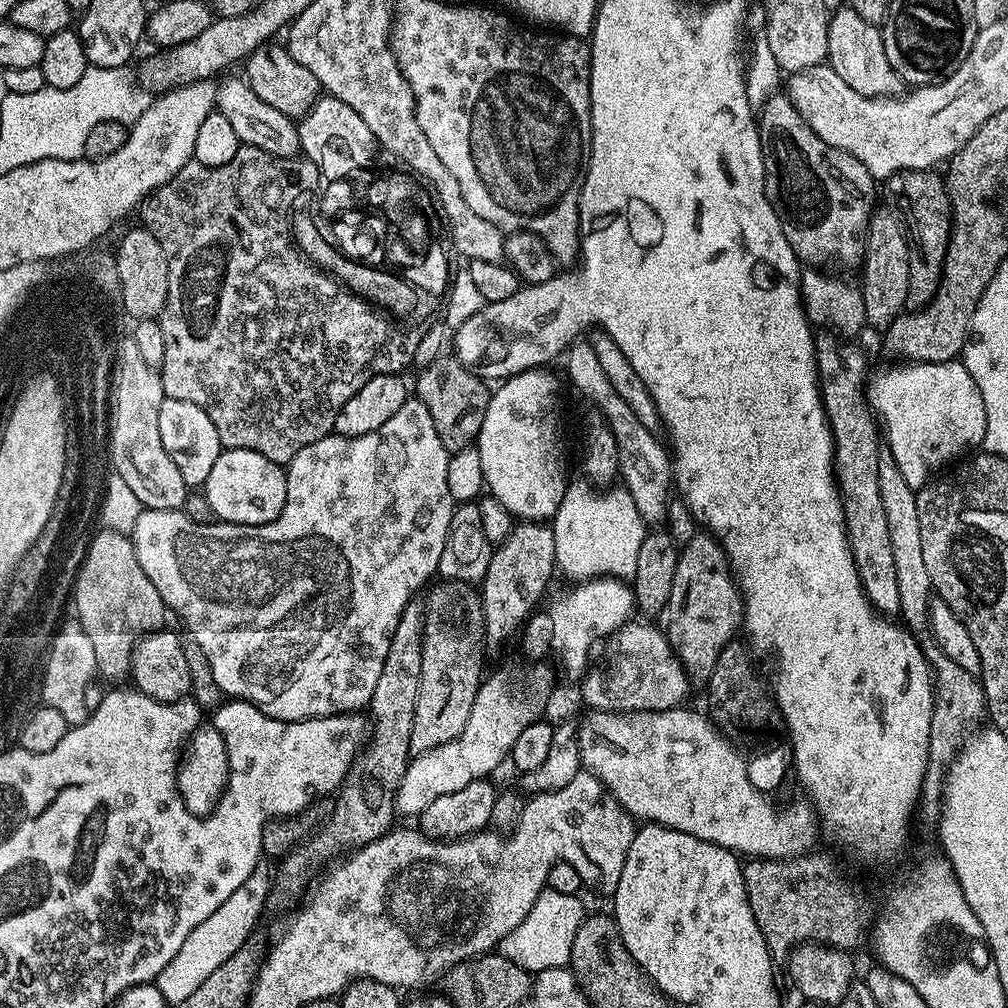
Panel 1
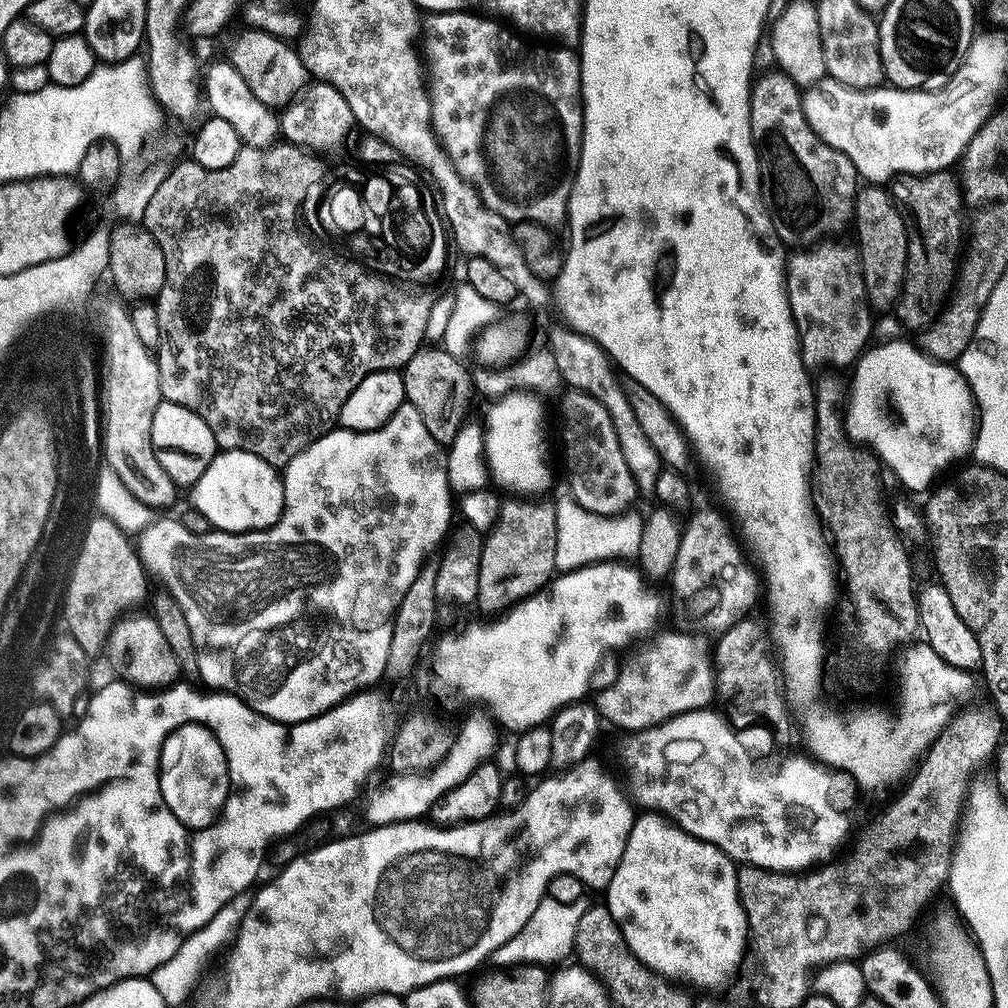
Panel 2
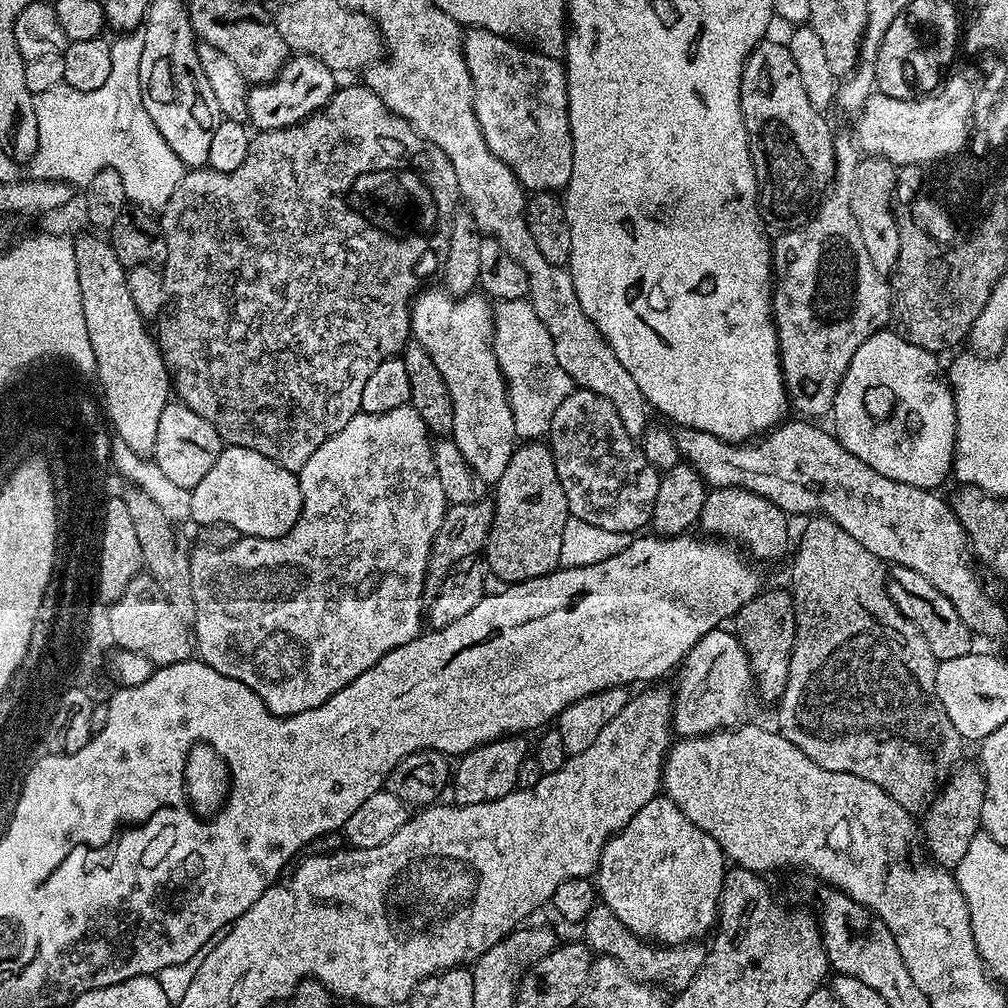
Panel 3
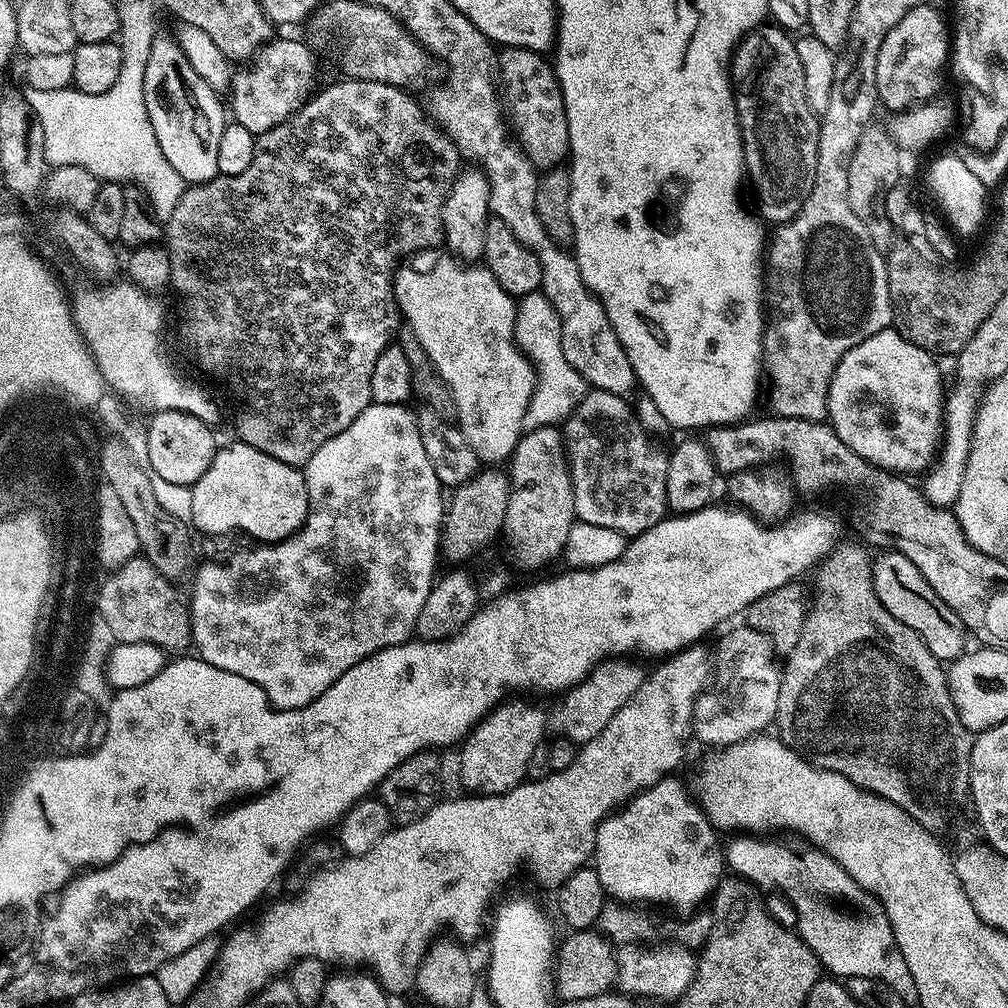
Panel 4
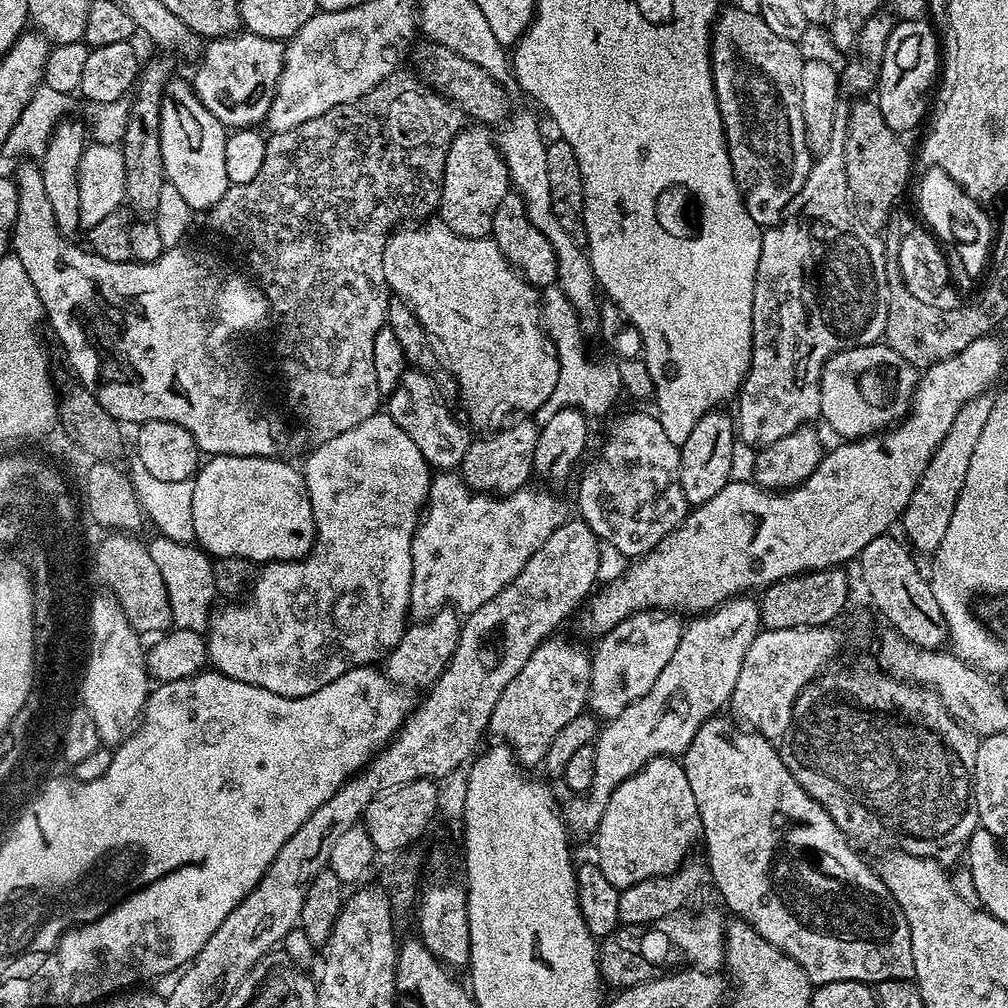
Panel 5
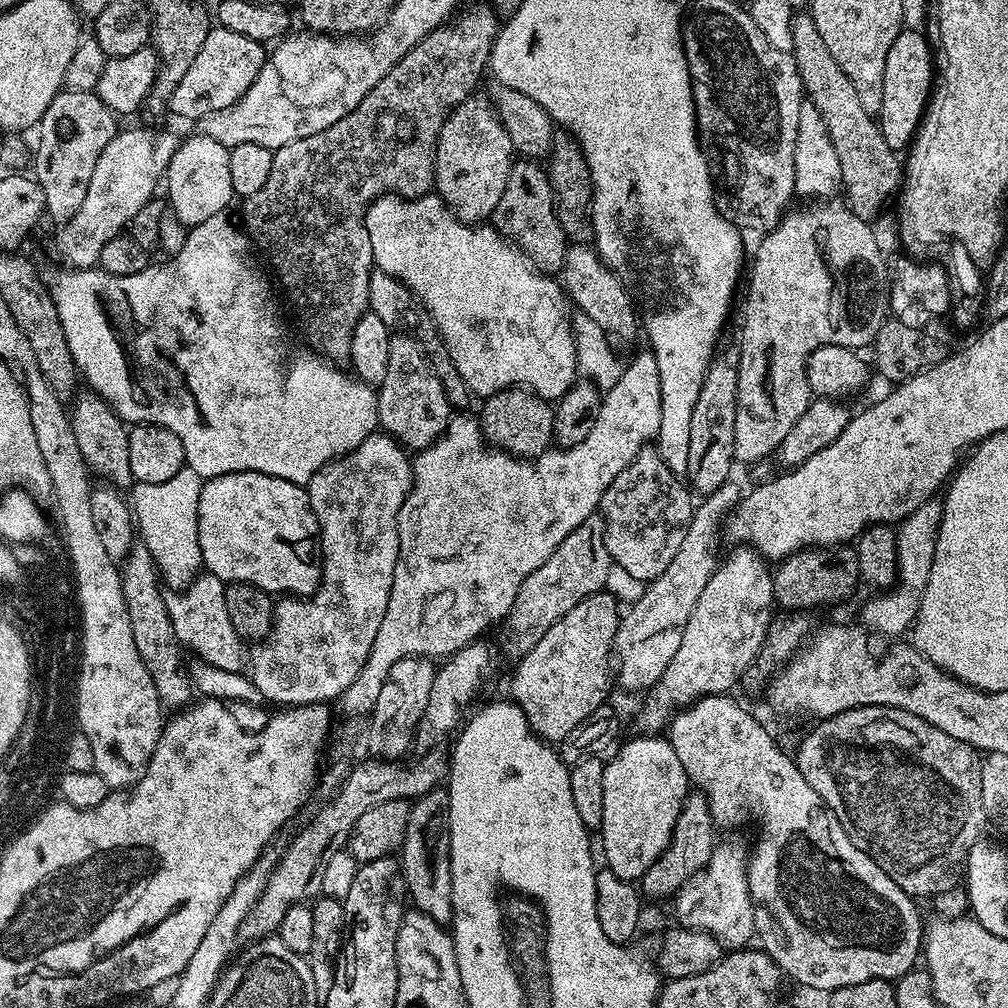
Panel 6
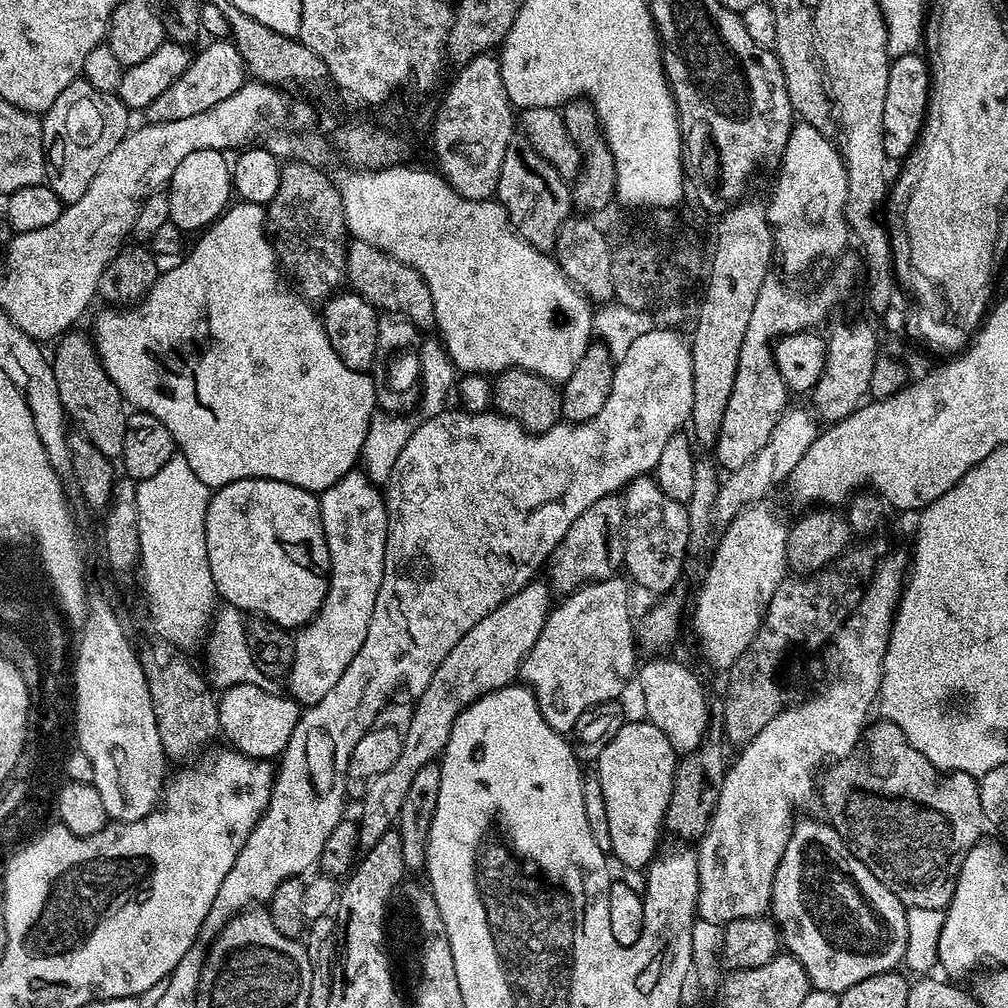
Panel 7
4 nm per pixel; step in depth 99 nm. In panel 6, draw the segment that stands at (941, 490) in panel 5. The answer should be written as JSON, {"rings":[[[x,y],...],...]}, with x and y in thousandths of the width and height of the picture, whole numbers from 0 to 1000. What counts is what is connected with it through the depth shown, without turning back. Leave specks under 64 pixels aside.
{"rings":[[[926,494],[915,498],[915,502],[911,502],[911,506],[907,506],[907,510],[903,510],[897,516],[894,516],[889,524],[889,577],[880,585],[874,586],[873,591],[869,591],[866,595],[861,595],[857,599],[857,604],[853,607],[852,618],[858,624],[866,625],[870,623],[877,631],[885,631],[881,633],[893,633],[893,631],[904,624],[909,607],[913,604],[913,594],[919,585],[919,577],[923,573],[923,562],[927,562],[927,546],[931,538],[931,526],[935,522],[935,510],[937,509],[937,501],[932,495]]]}

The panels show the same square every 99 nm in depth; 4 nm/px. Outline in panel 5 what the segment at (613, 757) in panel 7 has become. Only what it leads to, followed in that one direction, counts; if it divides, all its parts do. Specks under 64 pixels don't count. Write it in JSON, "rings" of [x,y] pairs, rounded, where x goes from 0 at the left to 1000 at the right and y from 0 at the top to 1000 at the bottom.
{"rings":[[[654,750],[621,772],[605,788],[589,832],[589,855],[610,881],[618,883],[641,871],[672,864],[684,852],[687,837],[693,838],[696,833],[692,796],[688,796],[678,757],[665,750]]]}

